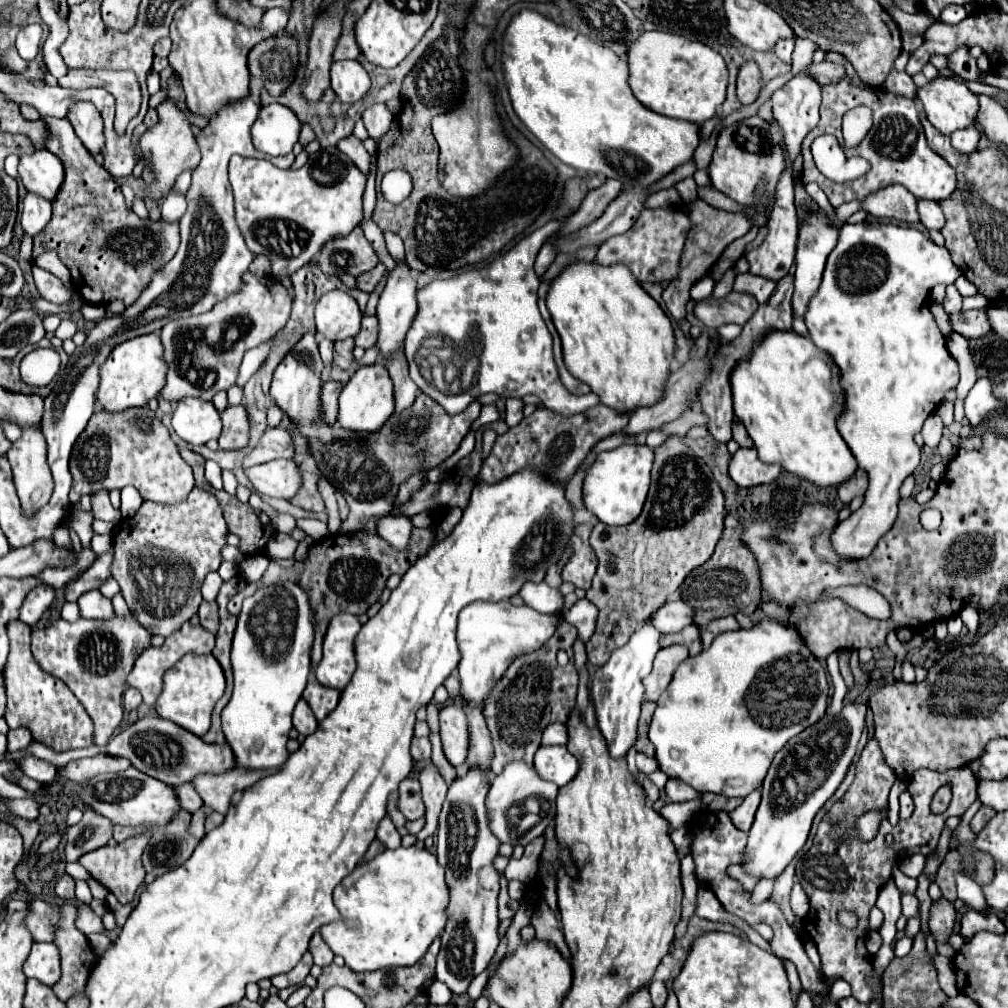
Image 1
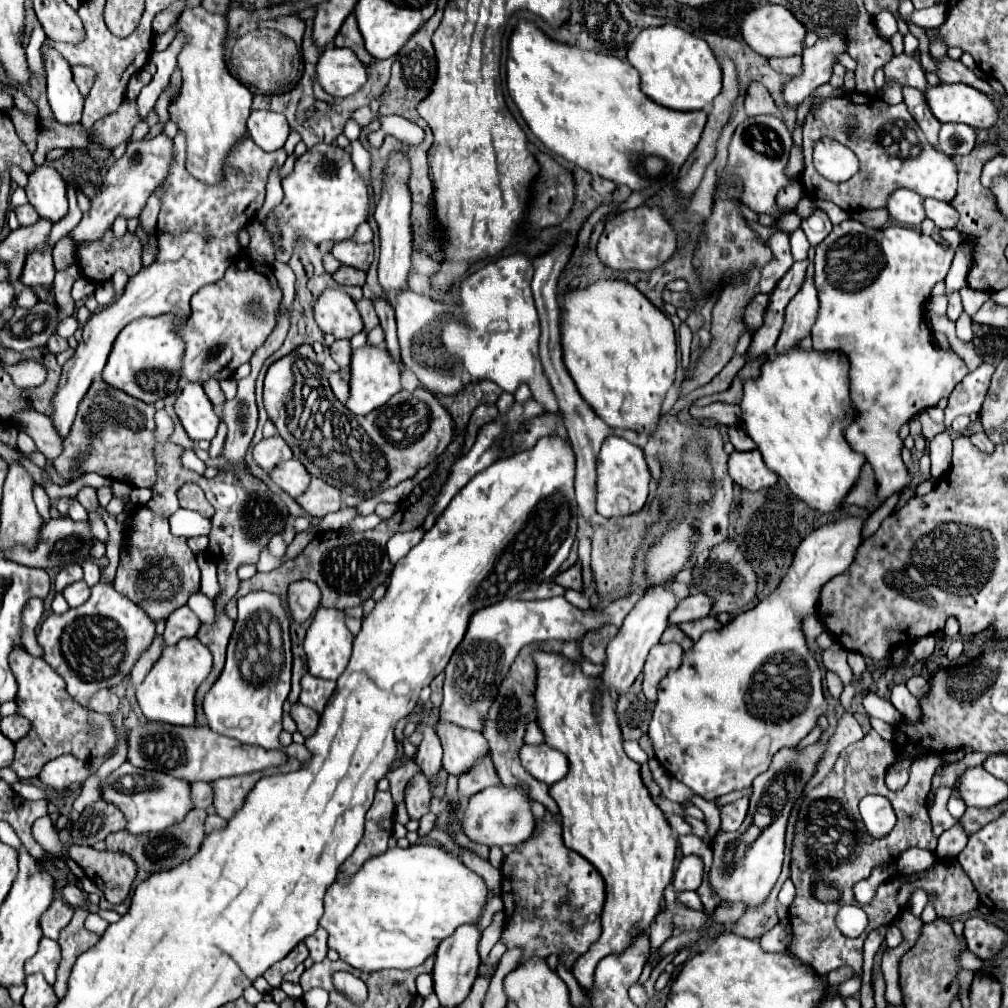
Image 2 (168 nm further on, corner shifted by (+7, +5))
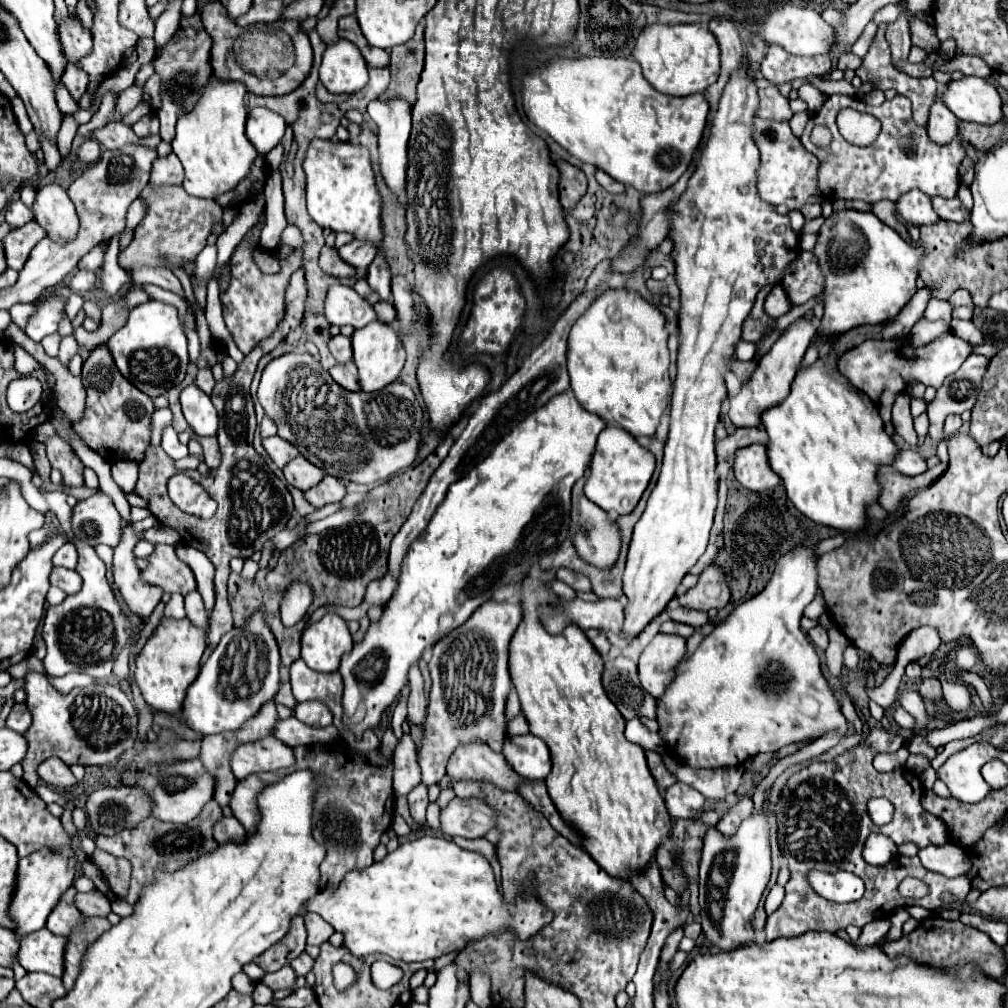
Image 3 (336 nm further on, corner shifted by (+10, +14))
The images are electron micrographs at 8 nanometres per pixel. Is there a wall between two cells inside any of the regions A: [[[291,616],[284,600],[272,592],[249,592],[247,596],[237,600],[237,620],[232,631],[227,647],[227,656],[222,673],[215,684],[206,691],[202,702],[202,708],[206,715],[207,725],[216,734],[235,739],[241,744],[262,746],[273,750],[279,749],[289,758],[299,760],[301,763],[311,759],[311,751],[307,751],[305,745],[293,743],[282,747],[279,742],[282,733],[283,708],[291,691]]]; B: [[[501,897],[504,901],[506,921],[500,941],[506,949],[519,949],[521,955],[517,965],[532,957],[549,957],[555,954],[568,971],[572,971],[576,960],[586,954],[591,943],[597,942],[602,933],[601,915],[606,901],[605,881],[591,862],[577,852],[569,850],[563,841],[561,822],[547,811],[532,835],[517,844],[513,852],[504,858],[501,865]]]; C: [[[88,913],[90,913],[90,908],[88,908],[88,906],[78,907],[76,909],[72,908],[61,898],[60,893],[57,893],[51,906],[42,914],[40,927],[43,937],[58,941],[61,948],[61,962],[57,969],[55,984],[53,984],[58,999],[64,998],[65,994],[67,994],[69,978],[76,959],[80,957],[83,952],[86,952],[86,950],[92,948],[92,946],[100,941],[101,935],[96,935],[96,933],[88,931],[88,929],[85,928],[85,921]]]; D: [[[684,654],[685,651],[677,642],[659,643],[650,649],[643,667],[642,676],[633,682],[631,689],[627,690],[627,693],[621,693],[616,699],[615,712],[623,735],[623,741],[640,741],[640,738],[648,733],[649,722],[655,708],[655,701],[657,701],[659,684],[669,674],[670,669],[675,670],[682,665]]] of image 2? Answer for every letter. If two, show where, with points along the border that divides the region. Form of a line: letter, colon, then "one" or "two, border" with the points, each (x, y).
A: one
B: one
C: two, border (75, 909), (69, 922), (59, 932), (58, 940)
D: two, border (642, 676), (643, 693), (654, 702)

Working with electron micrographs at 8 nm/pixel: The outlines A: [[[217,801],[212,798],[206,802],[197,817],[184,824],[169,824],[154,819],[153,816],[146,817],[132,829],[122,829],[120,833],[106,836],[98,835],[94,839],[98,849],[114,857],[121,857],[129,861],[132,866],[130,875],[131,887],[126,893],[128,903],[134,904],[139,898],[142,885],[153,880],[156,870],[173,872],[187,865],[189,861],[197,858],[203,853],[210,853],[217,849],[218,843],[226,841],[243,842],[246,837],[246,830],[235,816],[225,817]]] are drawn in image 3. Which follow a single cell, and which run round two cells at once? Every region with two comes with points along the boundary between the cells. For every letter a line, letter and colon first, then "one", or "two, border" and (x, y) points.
A: two, border (223, 817), (217, 820), (211, 827), (212, 837), (217, 844)

